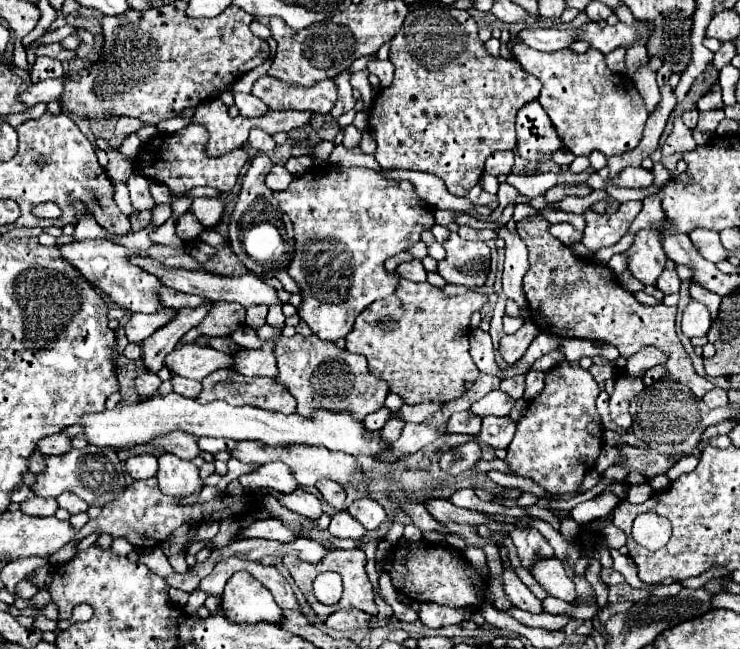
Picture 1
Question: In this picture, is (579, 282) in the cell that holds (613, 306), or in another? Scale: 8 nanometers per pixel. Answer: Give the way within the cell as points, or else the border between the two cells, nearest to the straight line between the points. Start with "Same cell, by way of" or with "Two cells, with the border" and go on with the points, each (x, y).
Same cell, by way of (589, 295)

